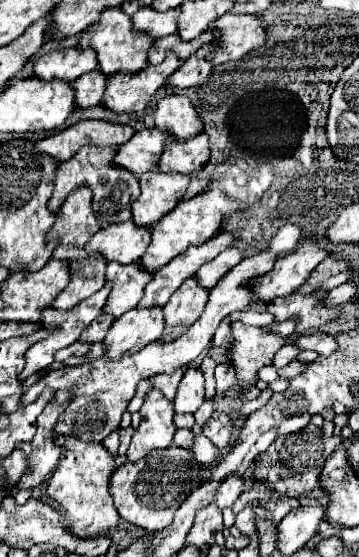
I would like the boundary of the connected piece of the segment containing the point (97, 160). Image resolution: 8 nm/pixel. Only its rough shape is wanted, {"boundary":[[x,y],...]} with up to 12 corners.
{"boundary":[[84,147],[56,169],[48,209],[86,185],[98,225],[124,223],[140,195],[112,147]]}

